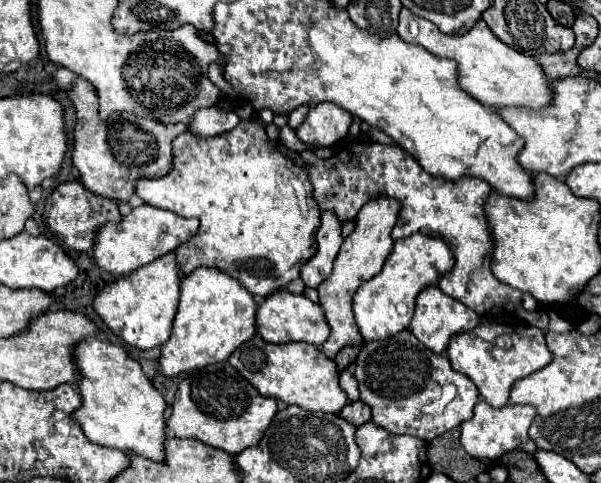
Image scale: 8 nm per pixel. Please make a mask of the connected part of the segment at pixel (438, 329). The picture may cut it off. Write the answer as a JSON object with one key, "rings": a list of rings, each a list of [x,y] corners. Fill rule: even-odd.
{"rings":[[[426,286],[418,296],[416,296],[416,310],[414,310],[414,318],[410,322],[410,330],[414,332],[414,336],[426,346],[432,348],[432,352],[442,354],[448,346],[450,336],[460,334],[460,332],[468,332],[472,330],[476,324],[480,322],[480,316],[476,312],[470,312],[470,308],[466,308],[462,302],[450,298],[448,294],[444,294],[438,286]]]}

